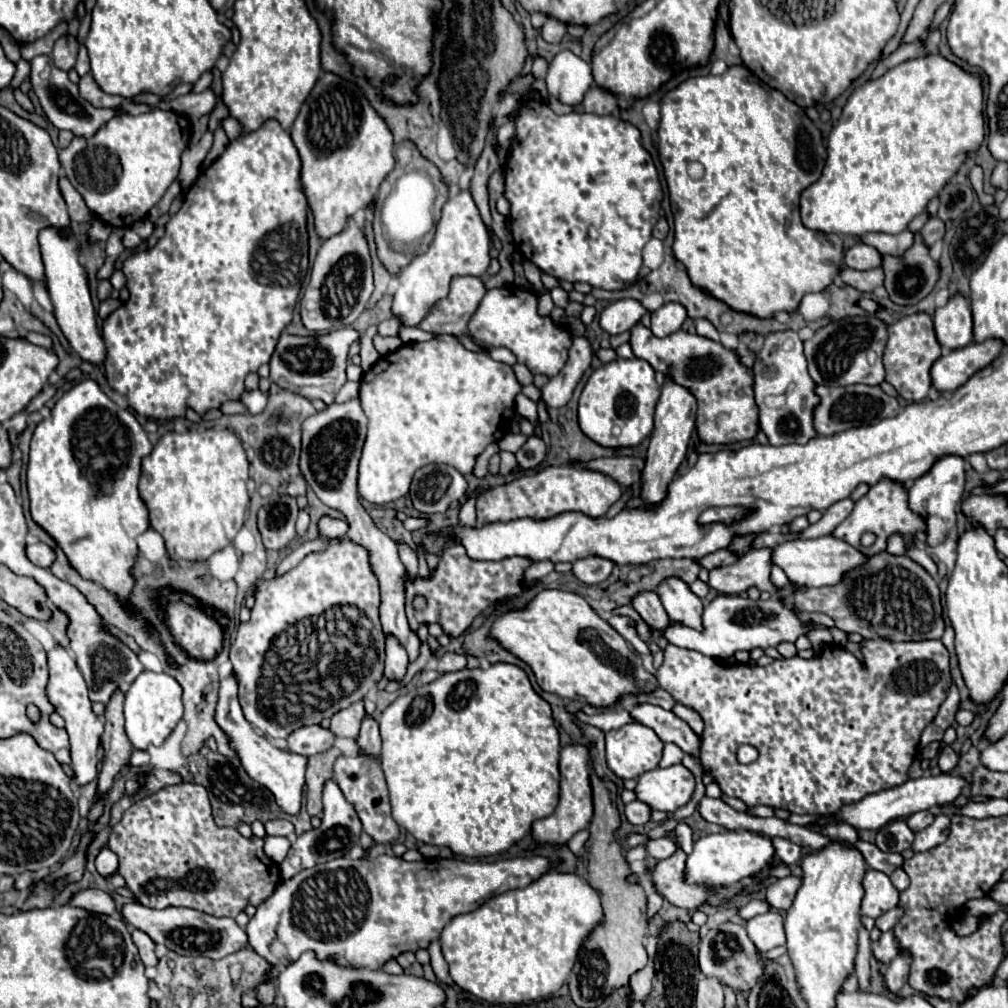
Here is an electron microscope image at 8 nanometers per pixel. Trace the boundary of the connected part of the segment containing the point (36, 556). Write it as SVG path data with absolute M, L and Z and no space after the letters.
M35 543L35 545L27 545L25 547L25 555L27 559L33 563L33 565L39 565L39 567L49 567L55 559L55 553L45 545L45 543Z

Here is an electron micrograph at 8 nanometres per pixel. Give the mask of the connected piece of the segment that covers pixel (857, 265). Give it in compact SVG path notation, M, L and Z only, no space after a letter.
M857 243L845 253L845 263L851 269L875 269L881 267L881 253L865 243Z

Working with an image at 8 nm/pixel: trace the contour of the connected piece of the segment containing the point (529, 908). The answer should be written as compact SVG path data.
M549 871L523 889L505 891L479 909L455 917L441 933L443 957L455 985L489 1003L531 1003L561 989L577 959L579 945L601 921L603 911L597 891L578 873Z

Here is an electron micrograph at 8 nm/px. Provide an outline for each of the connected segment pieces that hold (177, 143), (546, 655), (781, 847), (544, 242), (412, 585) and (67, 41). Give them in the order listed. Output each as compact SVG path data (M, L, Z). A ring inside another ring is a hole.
M155 109L151 113L141 115L129 115L121 113L109 119L105 127L99 127L99 131L91 139L73 137L69 147L59 151L59 163L71 181L71 185L81 193L91 213L95 213L99 219L113 227L129 227L133 221L145 217L153 205L159 203L163 193L169 189L169 185L175 181L179 173L179 157L183 149L189 143L189 123L187 119L179 117L173 111Z
M557 589L541 591L525 609L499 617L493 623L491 637L533 669L543 691L563 699L609 709L625 695L659 689L655 673L643 667L641 655L575 593Z
M779 837L773 839L773 845L775 845L775 851L777 851L777 857L785 865L793 865L793 863L799 861L799 857L801 857L801 847L799 845L795 845L787 839L779 839Z
M525 99L523 105L519 107L517 115L515 115L515 123L517 123L517 137L515 143L509 149L509 157L503 165L505 171L505 197L511 203L511 213L509 213L509 227L513 233L513 241L519 247L519 251L523 253L523 257L531 263L535 263L543 273L551 273L559 279L565 281L581 281L581 283L589 283L591 287L601 287L601 289L625 289L627 285L631 285L641 269L641 253L645 243L651 239L651 231L653 231L653 223L657 223L659 219L659 205L661 205L661 181L655 169L655 163L651 159L651 155L643 149L641 145L641 133L639 129L635 129L631 123L625 123L613 115L607 117L599 117L599 115L581 115L577 111L569 113L569 115L555 115L549 105L545 101L529 101Z
M455 543L449 547L439 565L429 571L429 577L417 575L415 579L405 579L405 613L409 619L409 627L417 633L421 625L437 623L449 637L461 637L471 623L489 607L493 607L499 601L509 601L513 597L519 597L527 589L525 581L525 569L529 569L529 559L501 559L501 563L489 563L489 561L475 561L465 555L465 547L461 543ZM415 595L427 597L427 609L415 611L411 607L411 599Z
M59 37L53 47L53 63L63 71L73 69L77 59L77 49L79 49L79 43L75 37Z

